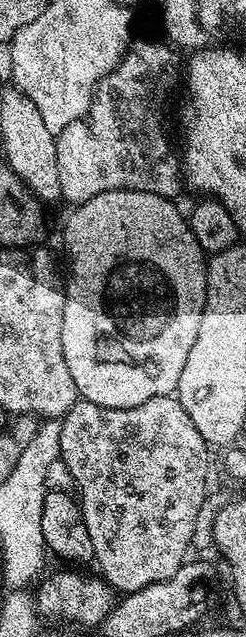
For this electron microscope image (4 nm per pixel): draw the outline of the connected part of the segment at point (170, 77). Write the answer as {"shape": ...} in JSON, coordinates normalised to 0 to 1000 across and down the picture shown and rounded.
{"shape":[[[565,64],[524,71],[520,82],[472,100],[472,108],[394,130],[358,179],[224,210],[244,306],[264,317],[280,316],[280,323],[329,322],[382,312],[382,306],[484,297],[622,303],[687,312],[728,311],[732,290],[740,297],[740,253],[720,235],[711,240],[683,223],[683,209],[667,204],[667,170],[679,168],[699,144],[711,140],[720,144],[740,121],[740,96],[715,91],[720,78],[695,69]]]}

